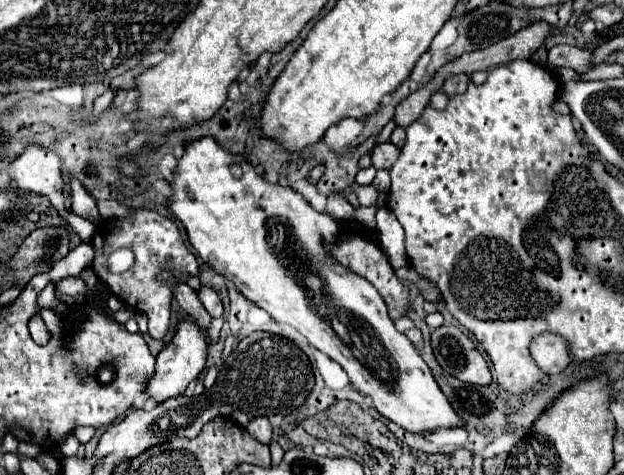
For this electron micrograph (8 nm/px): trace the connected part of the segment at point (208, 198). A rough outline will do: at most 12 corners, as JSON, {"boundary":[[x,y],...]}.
{"boundary":[[212,136],[166,208],[206,266],[418,436],[464,424],[336,220]]}

